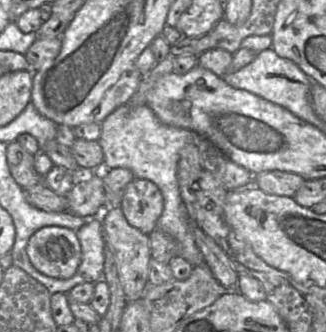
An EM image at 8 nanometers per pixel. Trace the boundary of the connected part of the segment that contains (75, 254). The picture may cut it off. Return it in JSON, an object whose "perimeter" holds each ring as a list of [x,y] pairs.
{"perimeter":[[[46,226],[36,231],[26,251],[36,270],[57,279],[71,278],[82,257],[76,231],[61,226]]]}

